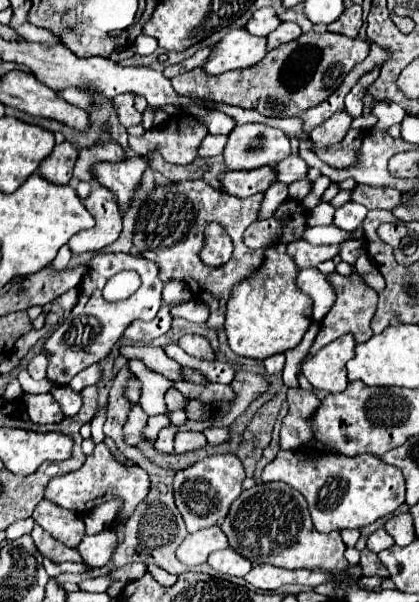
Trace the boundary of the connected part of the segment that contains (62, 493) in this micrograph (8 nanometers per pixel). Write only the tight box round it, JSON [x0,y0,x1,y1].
[44,442,151,524]

